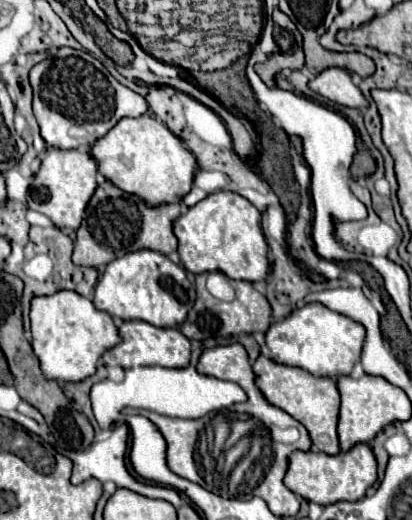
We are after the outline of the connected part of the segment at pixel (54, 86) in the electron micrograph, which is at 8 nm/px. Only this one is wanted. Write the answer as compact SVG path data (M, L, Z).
M60 47L56 57L48 57L36 63L30 71L30 85L34 89L34 115L38 119L42 139L56 149L88 149L98 139L102 139L120 119L140 117L148 111L148 103L142 95L120 85L94 55L72 47Z

